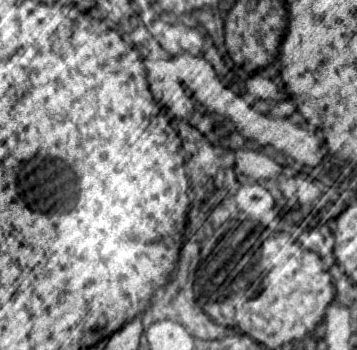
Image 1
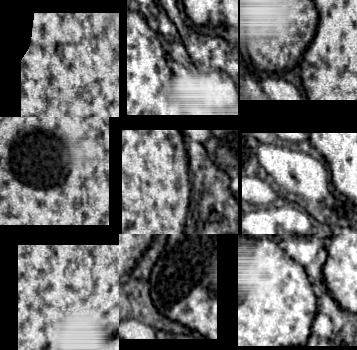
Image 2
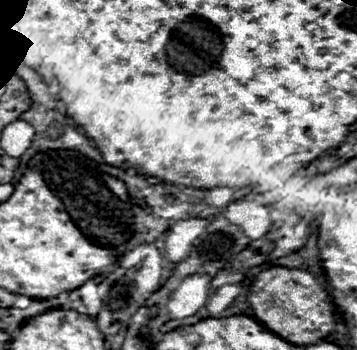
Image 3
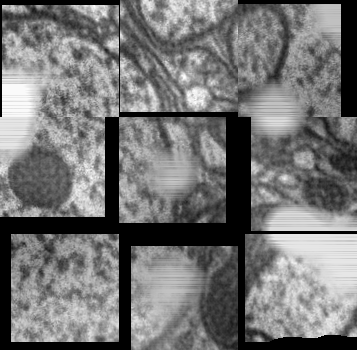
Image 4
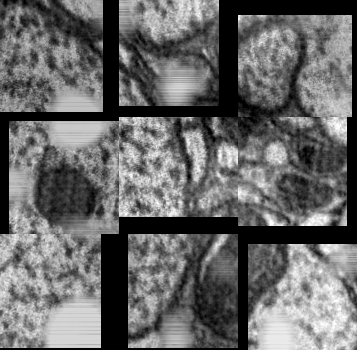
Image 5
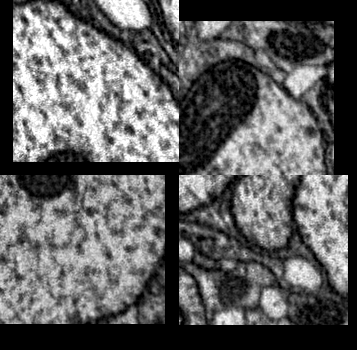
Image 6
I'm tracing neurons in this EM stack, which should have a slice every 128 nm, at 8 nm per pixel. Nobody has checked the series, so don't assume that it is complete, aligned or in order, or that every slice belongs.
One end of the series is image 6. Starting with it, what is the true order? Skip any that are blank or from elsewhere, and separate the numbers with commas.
6, 5, 4, 3, 2, 1

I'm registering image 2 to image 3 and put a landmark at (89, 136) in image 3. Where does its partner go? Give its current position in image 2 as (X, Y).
(132, 271)

